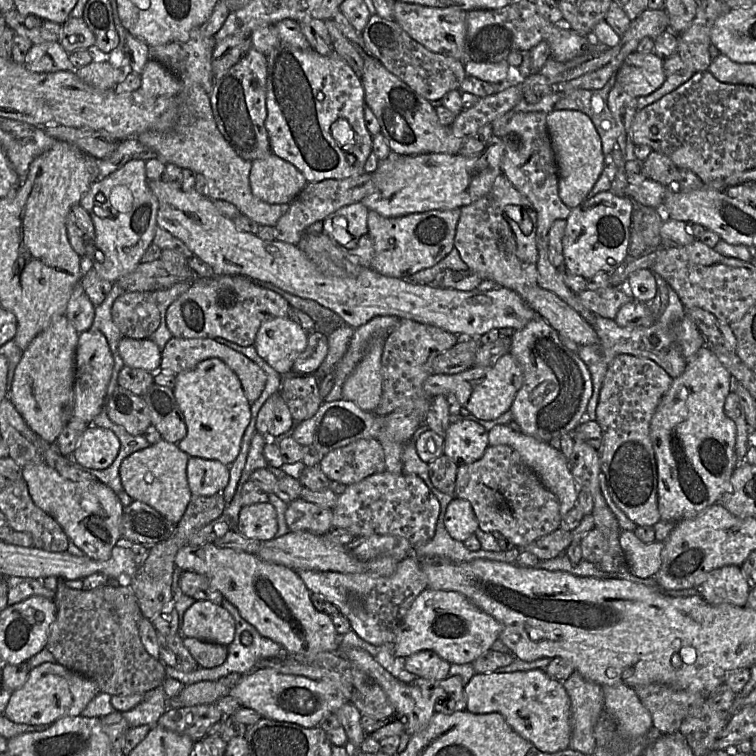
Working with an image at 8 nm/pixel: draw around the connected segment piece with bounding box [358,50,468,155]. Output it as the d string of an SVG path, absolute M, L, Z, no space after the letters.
M358 52L363 57L363 71L360 75L365 92L365 105L376 116L382 134L392 152L400 155L428 153L459 154L468 137L454 135L450 126L440 123L435 106L397 76L389 72L381 62L370 53Z

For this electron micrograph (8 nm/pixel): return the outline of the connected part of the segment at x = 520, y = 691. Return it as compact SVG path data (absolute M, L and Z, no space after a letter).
M543 670L475 673L464 686L467 709L475 714L500 713L522 737L542 752L554 753L569 748L571 742L571 704L562 682L549 677Z

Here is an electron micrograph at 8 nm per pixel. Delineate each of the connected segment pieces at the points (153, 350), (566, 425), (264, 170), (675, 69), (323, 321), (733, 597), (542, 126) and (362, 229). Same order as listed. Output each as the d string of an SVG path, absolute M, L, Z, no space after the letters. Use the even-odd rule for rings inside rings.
M123 337L119 343L119 353L125 364L148 372L160 371L162 350L150 339Z
M536 316L524 328L513 333L510 353L518 361L523 371L523 385L516 394L510 409L513 421L519 425L522 433L549 443L552 439L559 439L575 430L585 421L587 406L593 394L593 382L589 368L577 352L564 345L557 331L543 317Z
M273 152L252 162L252 194L269 204L290 204L307 185L303 174Z
M677 52L664 60L663 70L666 77L664 83L651 94L638 97L637 110L643 109L671 93L697 73L697 71L687 68Z
M253 282L255 282L255 284L259 286L277 292L288 301L290 306L295 307L308 314L314 320L316 329L327 336L335 329L345 324L340 315L338 315L331 309L322 306L315 300L290 293L268 282Z
M728 565L709 573L707 579L697 587L698 593L710 604L747 606L750 584L741 566Z
M519 112L510 119L501 136L504 143L501 170L511 184L528 198L536 212L538 285L555 293L592 326L595 314L582 304L578 294L565 285L559 268L553 266L549 260L550 228L556 220L566 220L571 213L571 208L562 202L558 194L558 168L546 120L547 114L544 112Z
M361 202L344 206L322 221L323 233L344 247L347 241L368 234L368 211ZM339 233L343 239L338 236Z

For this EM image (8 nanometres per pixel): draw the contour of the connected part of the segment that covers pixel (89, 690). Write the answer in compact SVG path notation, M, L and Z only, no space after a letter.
M46 662L29 670L24 684L10 693L4 715L15 723L51 725L61 718L81 715L99 692L100 689L93 680L57 662Z

